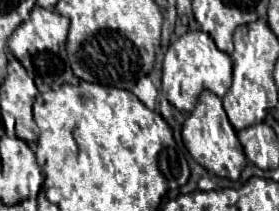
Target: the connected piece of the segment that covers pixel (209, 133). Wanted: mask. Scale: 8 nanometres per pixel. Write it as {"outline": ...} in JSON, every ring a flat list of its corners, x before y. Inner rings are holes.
{"outline":[[203,90,197,106,193,108,193,112,189,114,189,118,183,124,183,144,187,146,189,154,207,170,215,172,221,178,229,178,229,180,237,180,241,170,245,168,247,160,243,154,243,148,237,140,235,128,229,124,227,114,223,110,223,102,219,96,215,96,209,90]]}

